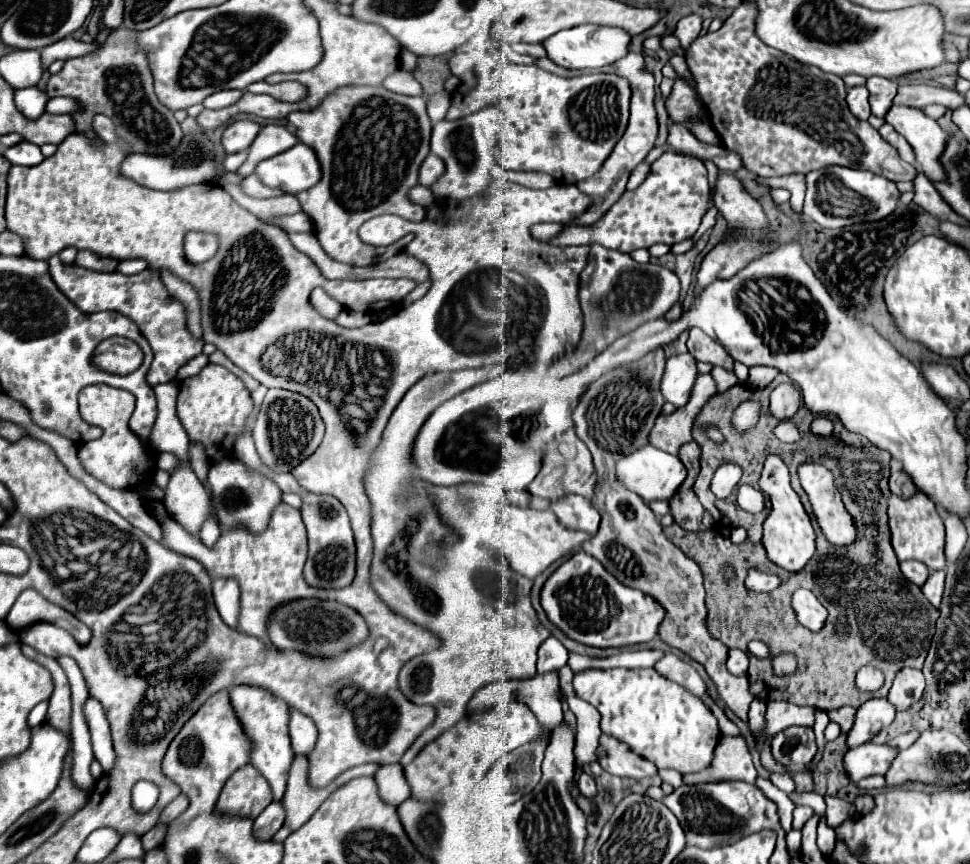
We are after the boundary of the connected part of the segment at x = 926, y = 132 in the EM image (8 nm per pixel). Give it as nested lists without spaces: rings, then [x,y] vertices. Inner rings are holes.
[[[892,106],[886,114],[886,122],[904,136],[916,152],[918,166],[924,176],[936,182],[948,182],[946,168],[940,162],[948,144],[948,134],[942,130],[936,120],[926,116],[923,110],[908,106]]]

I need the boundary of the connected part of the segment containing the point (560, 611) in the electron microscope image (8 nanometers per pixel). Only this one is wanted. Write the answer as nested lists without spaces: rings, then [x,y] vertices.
[[[586,552],[572,554],[552,572],[540,590],[540,604],[548,620],[568,638],[596,648],[650,642],[656,638],[658,626],[664,618],[664,610],[654,598],[640,594],[640,590],[622,586],[596,558]]]

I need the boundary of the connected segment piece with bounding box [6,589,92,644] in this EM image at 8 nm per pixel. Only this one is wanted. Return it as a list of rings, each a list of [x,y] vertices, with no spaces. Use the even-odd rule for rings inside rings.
[[[28,589],[20,594],[12,606],[6,617],[6,624],[12,626],[16,632],[20,632],[26,626],[36,624],[36,622],[58,624],[58,626],[66,628],[68,632],[72,632],[80,644],[86,644],[92,636],[92,630],[84,622],[80,622],[74,614],[70,614],[68,610],[62,610],[58,604],[46,600],[36,590]]]

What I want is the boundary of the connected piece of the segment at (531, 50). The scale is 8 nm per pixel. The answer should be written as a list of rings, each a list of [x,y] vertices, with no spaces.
[[[514,44],[512,46],[518,54],[528,54],[532,58],[542,58],[544,56],[544,48],[542,44]]]

